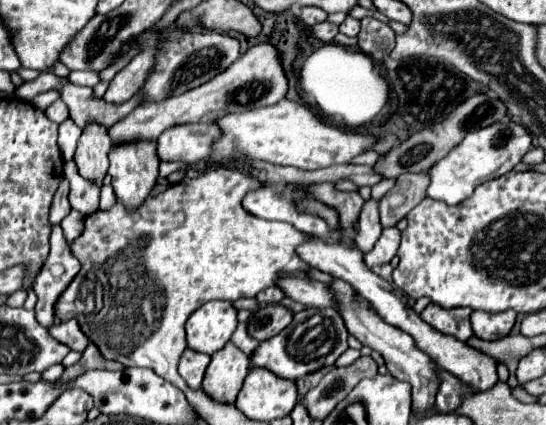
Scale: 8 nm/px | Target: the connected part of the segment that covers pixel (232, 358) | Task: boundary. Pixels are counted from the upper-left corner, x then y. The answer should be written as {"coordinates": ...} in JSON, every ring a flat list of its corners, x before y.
{"coordinates":[[232,341,212,355,206,369,202,389,216,401,234,403,244,377,250,371,250,357,240,351]]}

